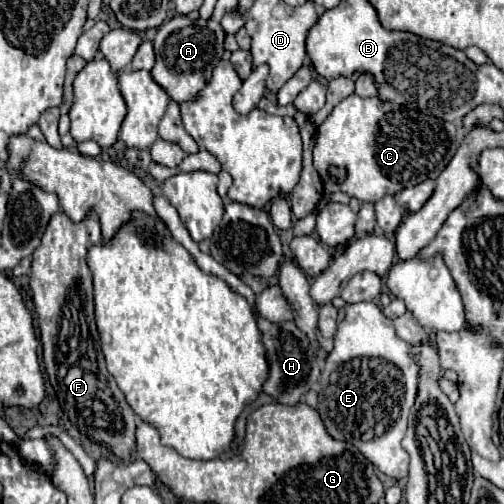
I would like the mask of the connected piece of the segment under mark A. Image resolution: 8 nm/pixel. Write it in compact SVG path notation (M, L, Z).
M174 16L158 26L154 38L154 52L156 52L156 66L152 68L152 78L170 94L170 98L178 104L192 100L202 86L206 86L214 66L222 58L222 42L224 30L214 20L190 20L186 16Z

